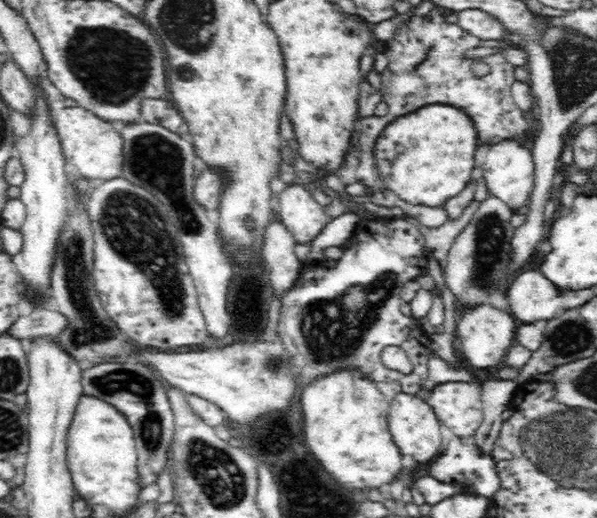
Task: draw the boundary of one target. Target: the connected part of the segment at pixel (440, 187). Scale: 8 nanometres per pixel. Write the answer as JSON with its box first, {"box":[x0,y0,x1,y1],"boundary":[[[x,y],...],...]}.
{"box":[375,105,478,208],"boundary":[[[428,105],[395,118],[382,130],[375,142],[375,160],[379,176],[385,187],[390,188],[402,200],[410,205],[424,205],[428,208],[443,206],[448,198],[460,194],[472,180],[470,175],[474,167],[474,152],[478,146],[478,131],[463,109],[452,105]]]}

